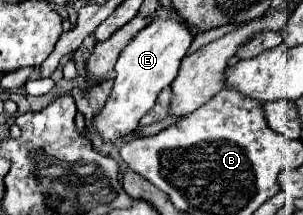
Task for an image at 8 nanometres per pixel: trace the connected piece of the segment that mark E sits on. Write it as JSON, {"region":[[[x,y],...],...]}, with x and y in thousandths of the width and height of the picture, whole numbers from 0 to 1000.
{"region":[[[508,88],[403,228],[383,293],[370,433],[317,544],[317,609],[343,637],[343,656],[383,656],[449,600],[455,563],[508,498],[528,423],[581,367],[594,293],[614,265],[634,181],[640,163],[627,153],[620,116],[607,116],[607,98]]]}

